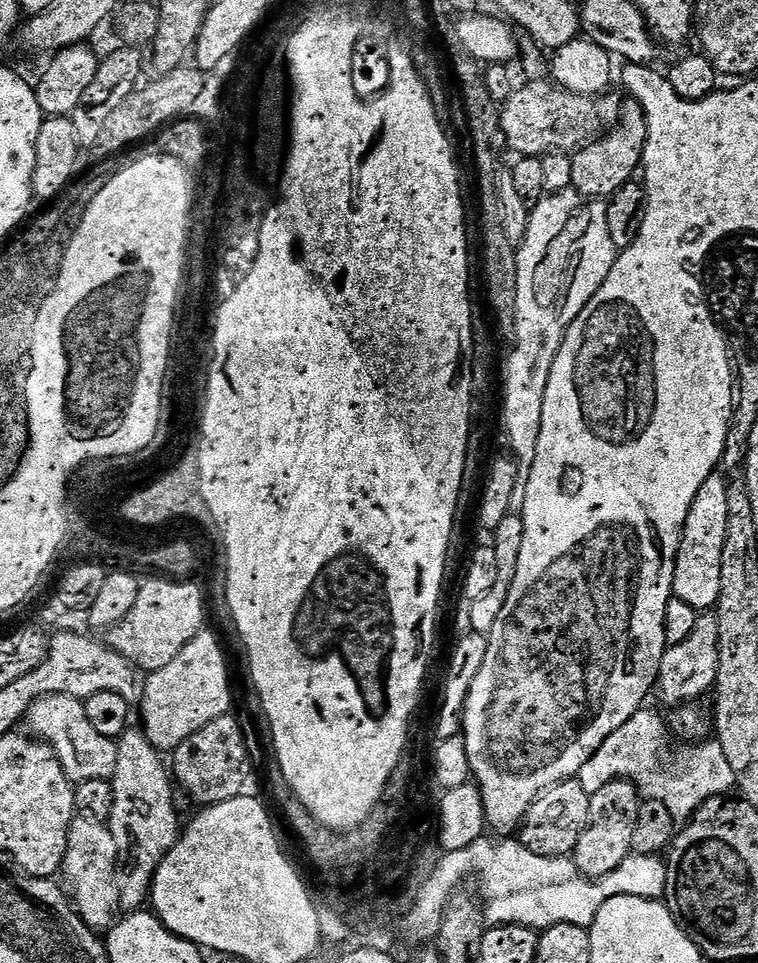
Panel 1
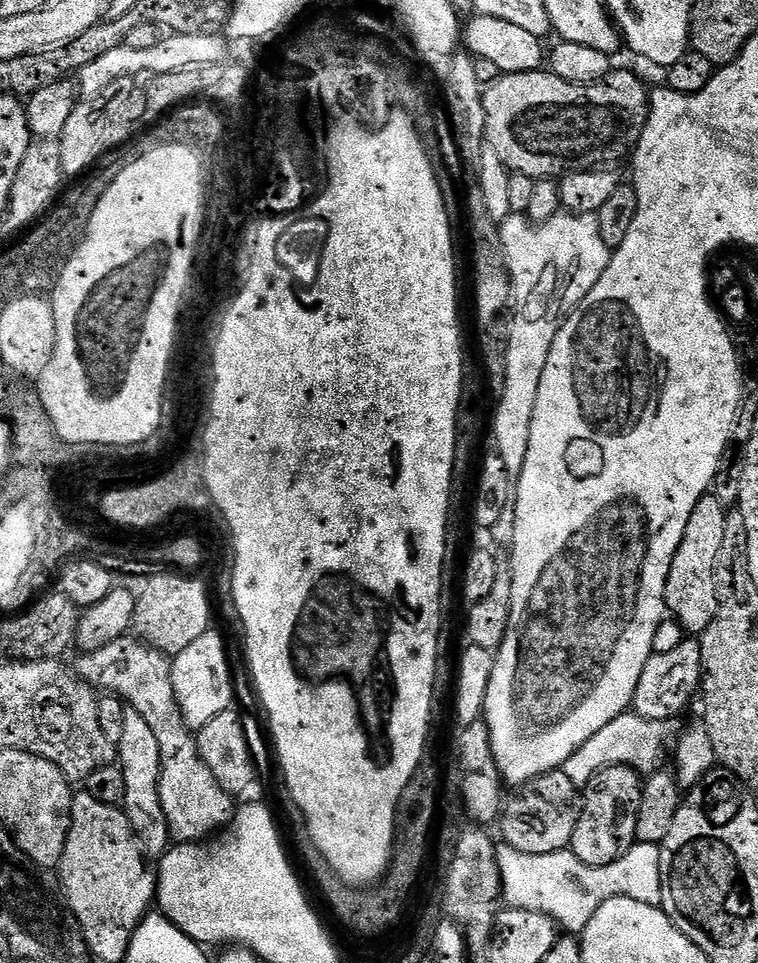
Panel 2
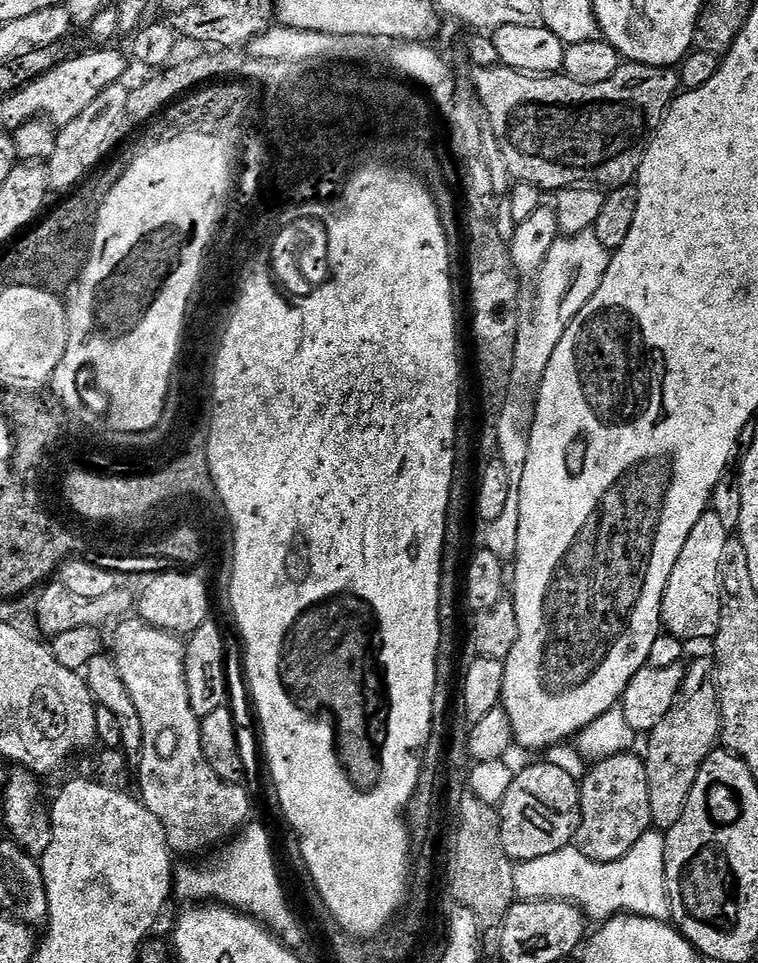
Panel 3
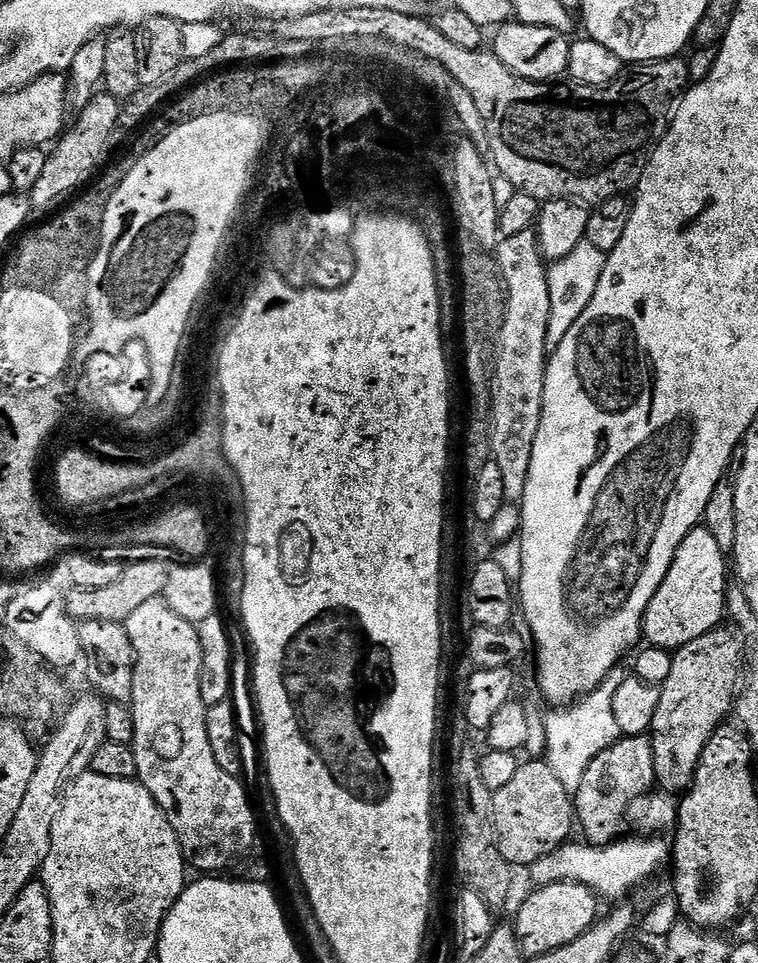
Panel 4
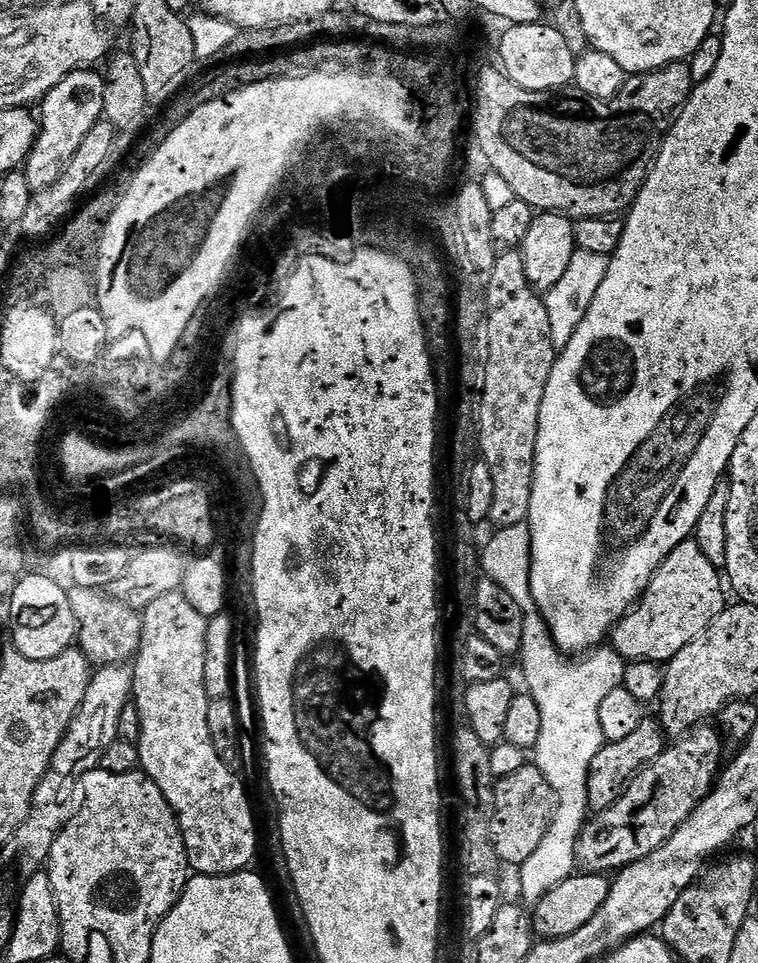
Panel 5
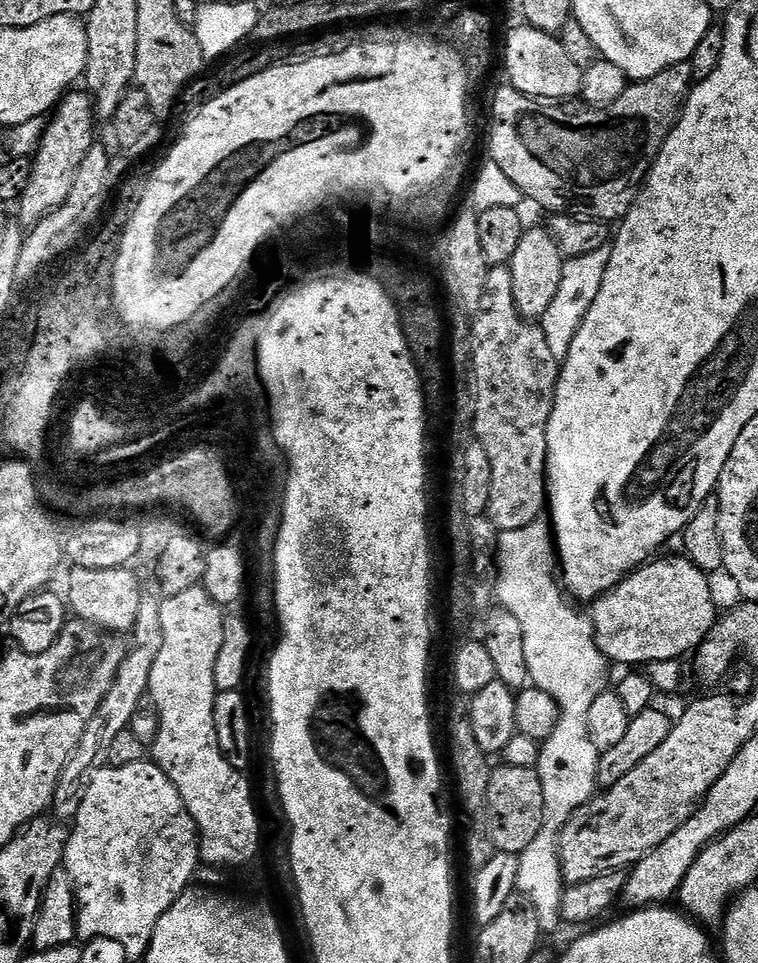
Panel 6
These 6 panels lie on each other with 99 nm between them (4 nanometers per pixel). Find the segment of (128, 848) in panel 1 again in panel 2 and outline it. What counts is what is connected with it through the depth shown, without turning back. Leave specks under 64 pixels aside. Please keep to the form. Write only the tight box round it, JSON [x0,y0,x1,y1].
[117,705,170,857]

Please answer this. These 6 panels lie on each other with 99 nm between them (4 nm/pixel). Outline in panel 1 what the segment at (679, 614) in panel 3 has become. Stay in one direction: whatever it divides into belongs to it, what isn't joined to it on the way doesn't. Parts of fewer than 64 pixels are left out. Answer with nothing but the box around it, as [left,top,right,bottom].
[672,474,729,614]

